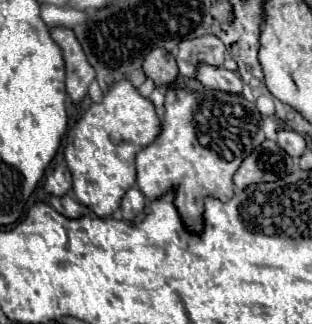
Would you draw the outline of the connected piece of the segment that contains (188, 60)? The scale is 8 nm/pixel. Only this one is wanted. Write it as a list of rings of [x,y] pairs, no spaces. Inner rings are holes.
[[[202,35],[180,43],[176,53],[176,63],[178,63],[180,75],[194,77],[198,63],[222,65],[224,55],[226,55],[226,47],[220,39],[216,39],[216,35]]]

